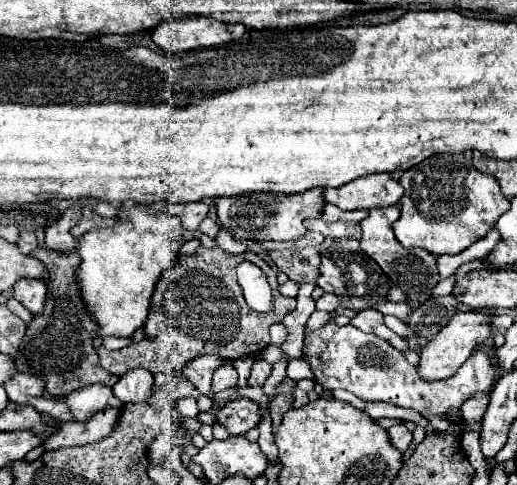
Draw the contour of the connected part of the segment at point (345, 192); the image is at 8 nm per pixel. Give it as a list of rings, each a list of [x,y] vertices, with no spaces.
[[[371,174],[349,182],[347,186],[339,186],[335,190],[325,190],[325,200],[343,208],[343,210],[359,210],[359,208],[385,208],[399,204],[403,196],[403,186],[391,178],[391,174]]]

